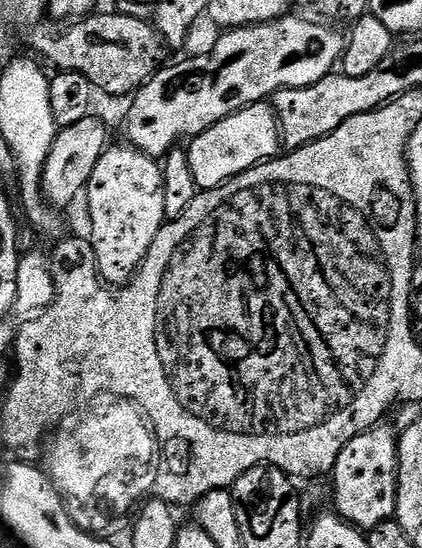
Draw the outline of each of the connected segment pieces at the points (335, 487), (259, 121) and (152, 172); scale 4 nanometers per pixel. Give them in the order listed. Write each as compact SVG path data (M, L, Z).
M384 427L371 428L346 442L330 473L330 492L334 500L336 496L335 515L361 530L378 526L396 515L396 471L400 465L400 449L397 433Z
M261 102L238 110L222 118L222 122L210 126L200 136L191 137L186 151L197 189L207 190L225 184L227 180L250 170L255 164L273 159L281 148L280 126L276 122L276 114L267 103Z
M123 147L104 149L102 158L98 158L98 166L94 166L94 174L90 174L86 189L96 270L100 279L109 286L123 286L131 280L166 223L161 165L134 147Z

